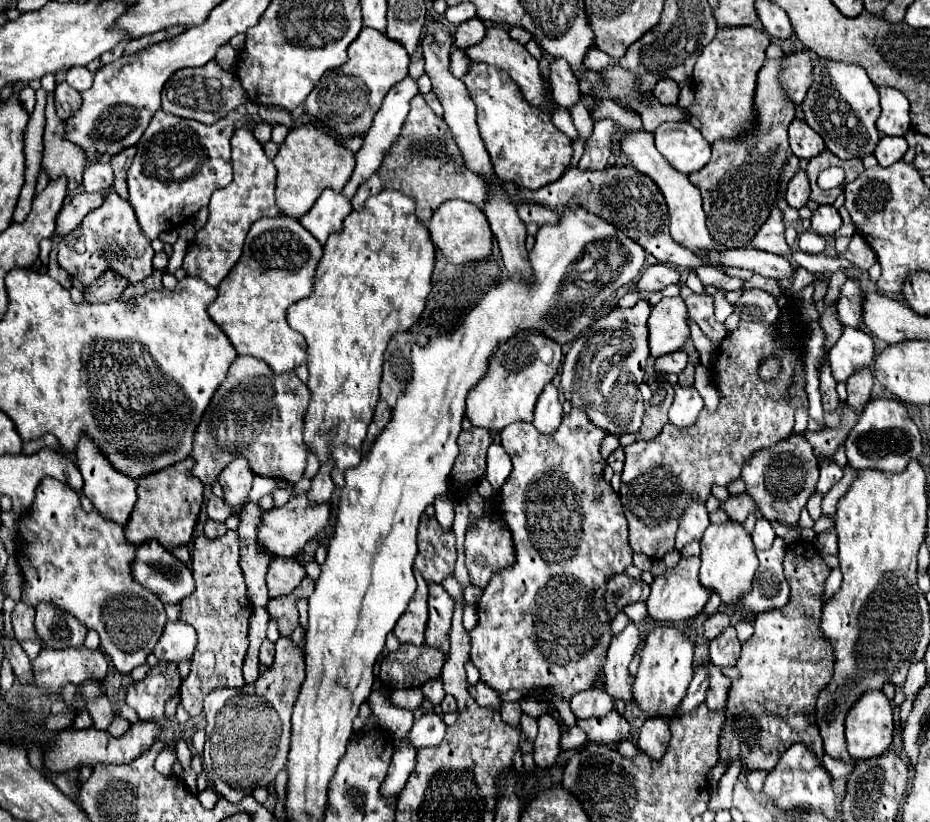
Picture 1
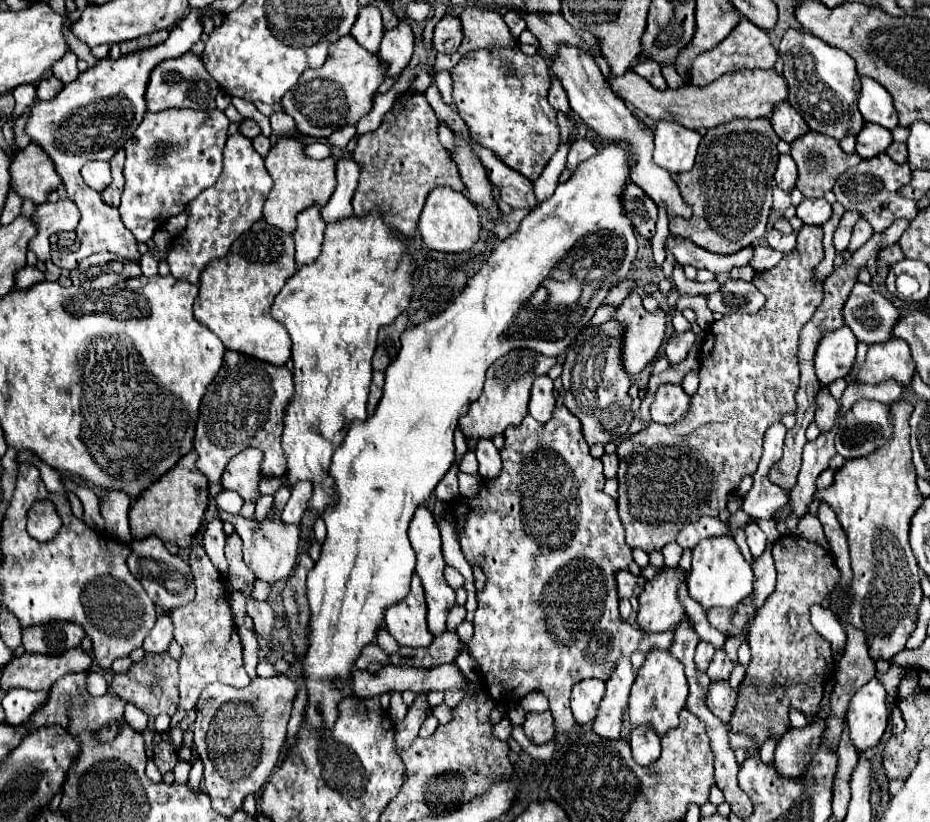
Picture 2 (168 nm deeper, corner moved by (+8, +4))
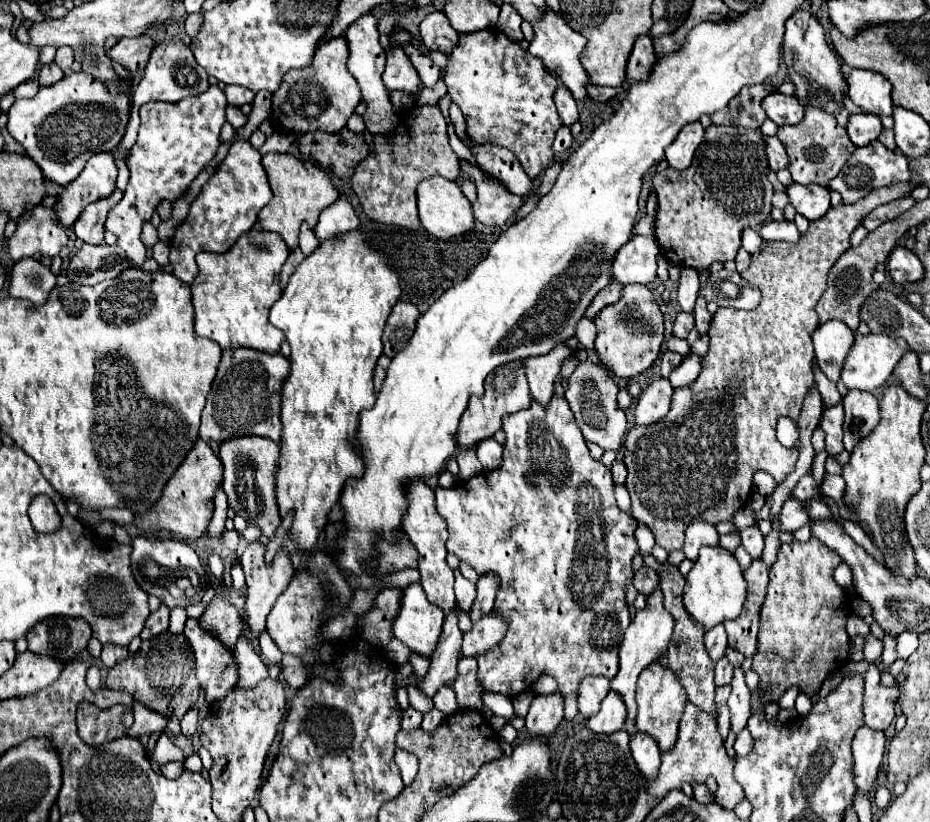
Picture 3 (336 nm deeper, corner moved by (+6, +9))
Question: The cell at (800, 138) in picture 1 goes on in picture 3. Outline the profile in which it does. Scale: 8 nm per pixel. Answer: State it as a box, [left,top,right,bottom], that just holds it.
[763,91,805,125]

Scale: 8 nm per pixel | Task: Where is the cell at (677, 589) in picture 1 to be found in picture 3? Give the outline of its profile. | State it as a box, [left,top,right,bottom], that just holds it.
[611,587,673,735]

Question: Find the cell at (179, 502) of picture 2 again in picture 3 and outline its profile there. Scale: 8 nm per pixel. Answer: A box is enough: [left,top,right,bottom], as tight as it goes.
[133,439,223,543]

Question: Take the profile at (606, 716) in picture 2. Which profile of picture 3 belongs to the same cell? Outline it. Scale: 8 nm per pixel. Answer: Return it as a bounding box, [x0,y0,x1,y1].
[587,689,627,733]

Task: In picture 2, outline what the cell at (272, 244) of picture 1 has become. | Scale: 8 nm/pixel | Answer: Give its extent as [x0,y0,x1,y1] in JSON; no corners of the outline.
[195,220,295,366]

